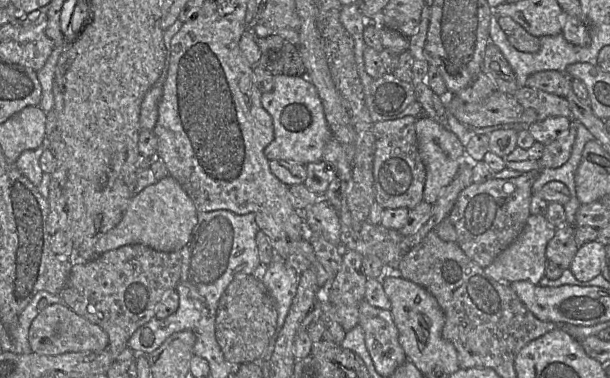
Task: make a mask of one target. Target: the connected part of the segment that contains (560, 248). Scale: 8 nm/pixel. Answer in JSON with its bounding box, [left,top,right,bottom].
[546,223,578,270]

